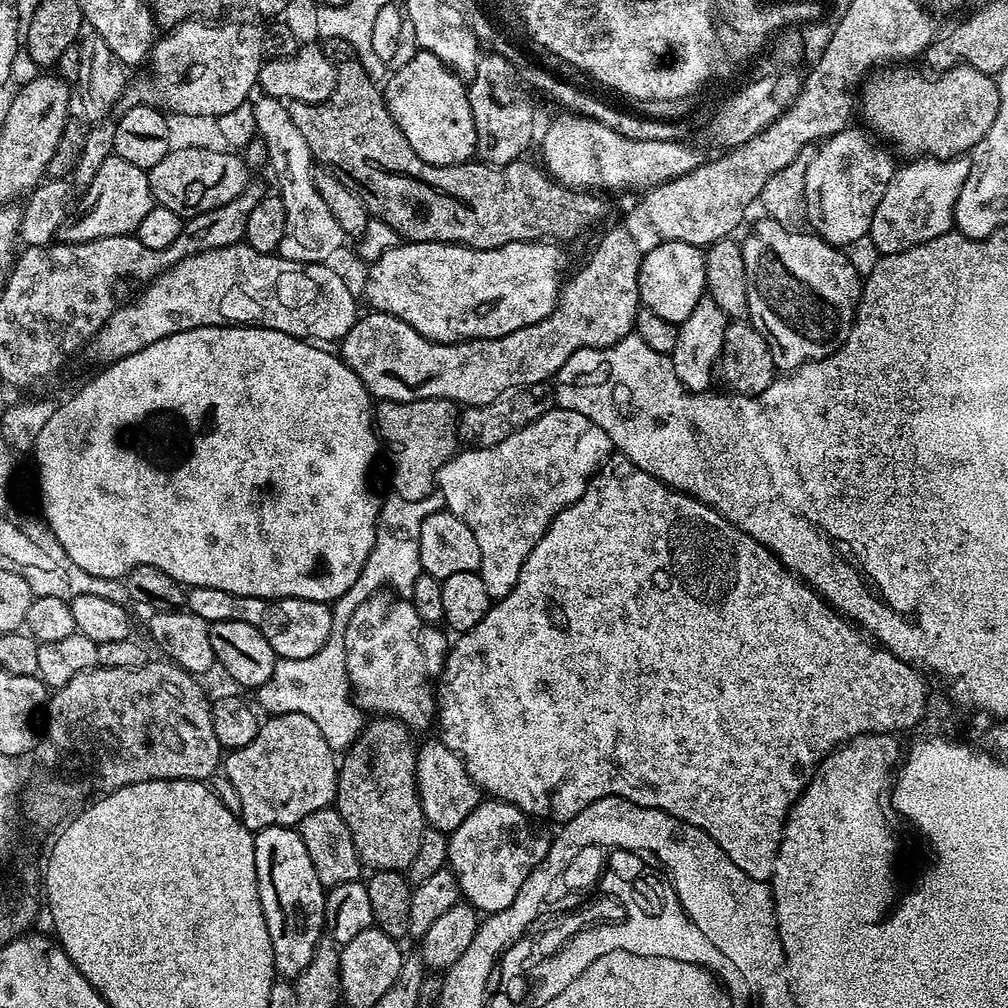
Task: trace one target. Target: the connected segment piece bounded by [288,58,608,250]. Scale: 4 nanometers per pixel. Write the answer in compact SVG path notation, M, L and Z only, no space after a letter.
M355 58L339 61L334 94L330 94L326 102L307 104L294 100L288 104L288 113L294 118L294 126L298 126L302 138L306 138L313 161L320 163L321 160L325 169L339 174L343 182L360 196L375 219L386 222L408 242L464 244L478 250L501 248L527 240L561 242L576 239L608 216L608 204L600 197L603 195L592 190L566 188L553 180L543 167L535 168L524 158L499 166L483 162L450 166L422 162L422 158L414 154L410 142L406 142L406 134L402 134L394 122L381 85Z

